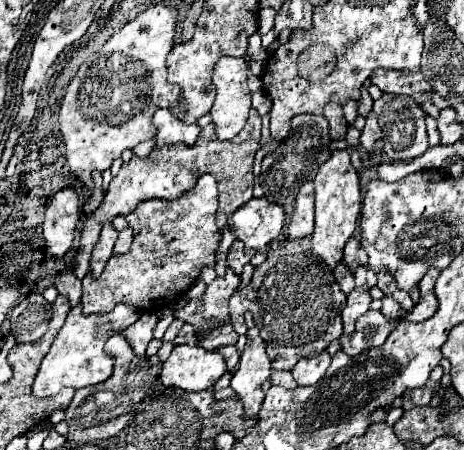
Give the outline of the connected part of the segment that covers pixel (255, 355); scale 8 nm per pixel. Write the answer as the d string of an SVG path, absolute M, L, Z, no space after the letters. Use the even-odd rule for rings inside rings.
M246 315L248 325L248 341L240 355L238 369L232 373L230 387L238 393L244 405L244 417L256 419L260 405L264 401L262 383L270 377L270 359L264 349L264 341L258 335L258 329L250 315Z

